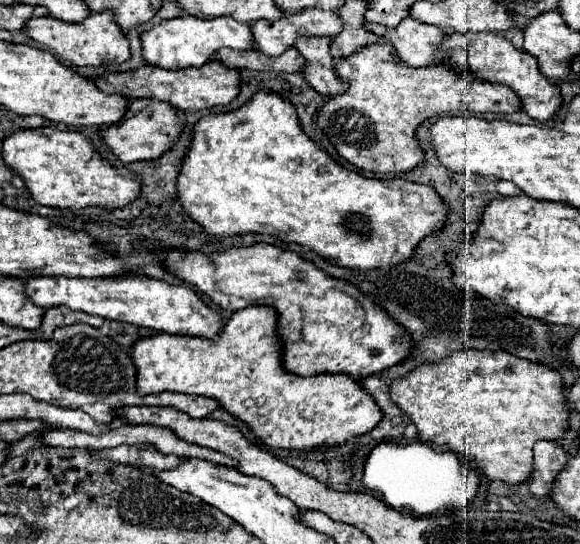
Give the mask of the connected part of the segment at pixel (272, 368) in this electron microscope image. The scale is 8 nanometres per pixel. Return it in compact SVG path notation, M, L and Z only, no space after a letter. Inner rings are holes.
M259 305L235 311L225 327L219 331L219 335L215 335L215 339L159 333L151 337L141 337L131 347L131 361L137 367L137 393L151 395L161 391L175 391L213 397L233 417L245 421L265 445L275 449L313 449L319 445L339 445L345 443L349 437L371 431L381 421L383 415L379 407L363 389L359 389L359 383L353 377L343 373L301 377L285 371L281 365L281 345L275 329L275 309Z

